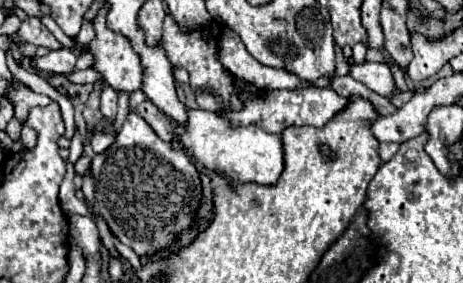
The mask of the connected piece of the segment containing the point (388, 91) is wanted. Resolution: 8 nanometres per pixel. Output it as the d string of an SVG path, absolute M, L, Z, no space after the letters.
M348 58L348 66L350 66L350 76L358 82L362 82L366 88L374 90L380 96L392 98L396 92L396 84L394 78L390 74L390 68L386 64L380 62L360 62L356 64L352 58Z

